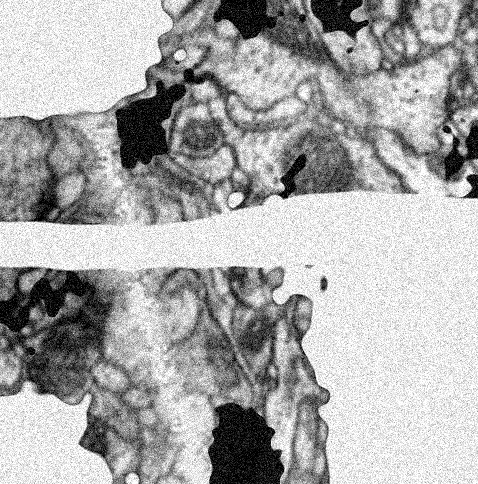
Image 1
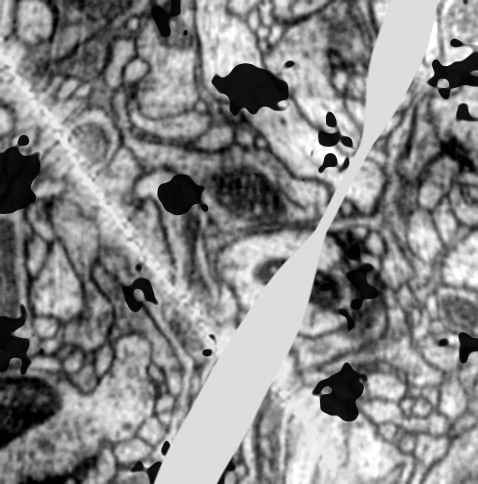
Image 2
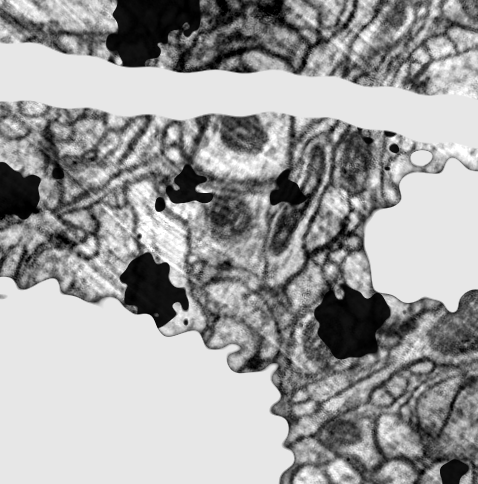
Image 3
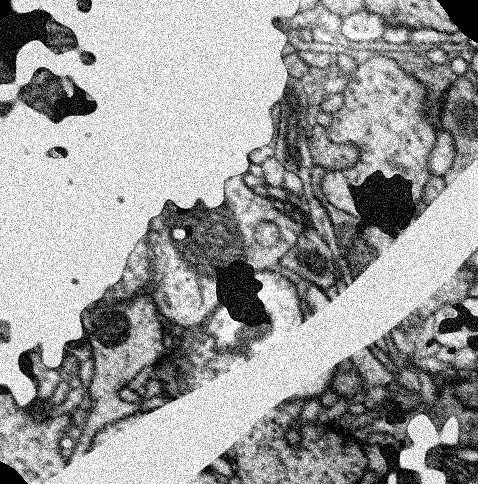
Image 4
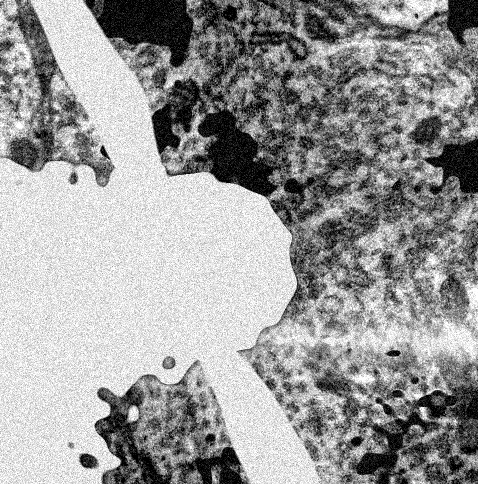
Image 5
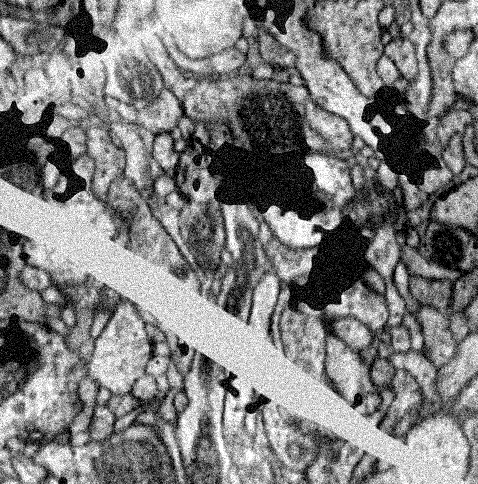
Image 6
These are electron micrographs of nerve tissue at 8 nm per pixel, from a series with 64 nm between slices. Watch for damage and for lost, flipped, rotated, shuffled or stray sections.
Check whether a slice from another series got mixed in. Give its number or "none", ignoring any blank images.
5

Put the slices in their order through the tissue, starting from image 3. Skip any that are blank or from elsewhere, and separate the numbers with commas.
3, 2, 6, 1, 4

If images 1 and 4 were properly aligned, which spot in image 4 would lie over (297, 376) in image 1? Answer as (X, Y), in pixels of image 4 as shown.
(359, 369)

